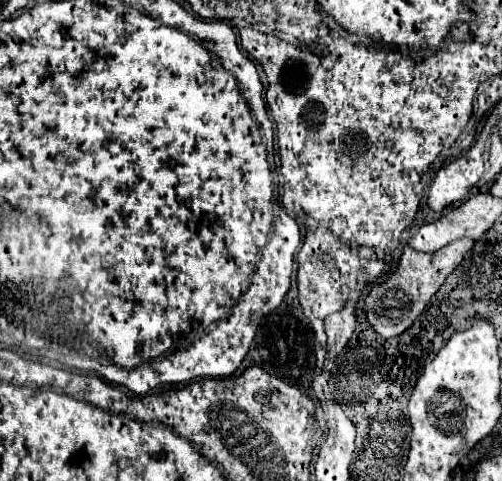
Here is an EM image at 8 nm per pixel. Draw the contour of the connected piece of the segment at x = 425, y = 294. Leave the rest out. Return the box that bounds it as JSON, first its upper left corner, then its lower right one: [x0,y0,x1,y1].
[360,239,474,339]

